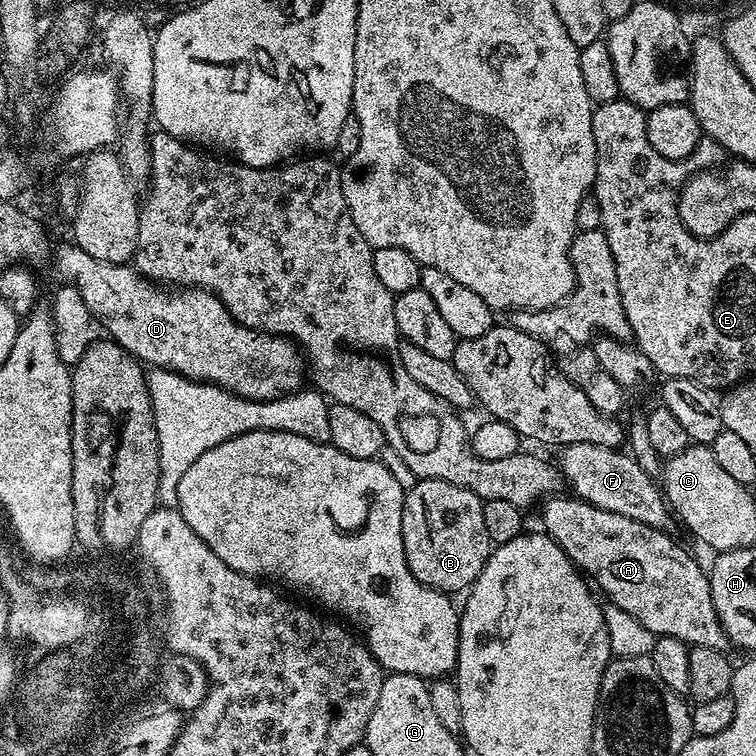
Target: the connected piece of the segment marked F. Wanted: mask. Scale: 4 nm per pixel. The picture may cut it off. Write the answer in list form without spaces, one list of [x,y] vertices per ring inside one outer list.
[[[594,443],[565,445],[561,452],[560,460],[558,459],[560,473],[569,489],[572,488],[573,490],[570,490],[579,499],[598,506],[599,509],[609,510],[610,513],[625,515],[626,518],[632,518],[636,522],[643,522],[646,526],[652,526],[655,529],[662,529],[667,532],[674,530],[672,528],[676,526],[676,520],[668,507],[667,500],[663,497],[661,487],[653,477],[643,473],[642,468],[629,453],[619,449],[596,446]]]

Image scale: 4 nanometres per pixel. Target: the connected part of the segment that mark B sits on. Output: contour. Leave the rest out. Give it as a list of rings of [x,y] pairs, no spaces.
[[[417,479],[415,483],[413,488],[409,487],[405,491],[402,506],[402,546],[406,550],[410,574],[414,574],[418,582],[436,588],[439,592],[463,593],[471,589],[478,574],[482,574],[482,566],[486,566],[494,547],[490,534],[486,534],[486,525],[482,519],[484,501],[470,494],[470,490],[454,486],[450,482]]]

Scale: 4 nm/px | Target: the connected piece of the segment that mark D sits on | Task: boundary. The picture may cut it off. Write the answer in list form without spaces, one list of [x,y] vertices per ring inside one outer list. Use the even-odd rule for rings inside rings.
[[[67,242],[68,244],[60,244],[52,252],[52,276],[64,286],[71,286],[78,290],[78,294],[82,294],[82,302],[86,302],[86,310],[90,310],[93,321],[97,325],[100,324],[105,328],[107,335],[115,340],[117,344],[121,344],[126,351],[137,360],[152,368],[165,368],[171,372],[177,372],[180,376],[185,376],[191,380],[203,380],[210,384],[217,384],[218,387],[226,389],[227,392],[236,392],[242,398],[247,400],[273,400],[274,398],[282,398],[288,396],[292,392],[299,392],[306,384],[306,360],[302,355],[301,349],[295,340],[290,340],[286,336],[272,336],[269,332],[261,332],[258,328],[248,328],[245,324],[240,324],[226,310],[226,306],[219,300],[214,293],[208,292],[205,288],[193,288],[191,286],[181,287],[179,290],[169,290],[167,287],[161,286],[151,280],[147,280],[145,276],[141,276],[135,267],[128,264],[110,264],[108,262],[98,262],[98,258],[90,258],[90,254],[86,254],[86,250],[82,250],[75,242]]]

